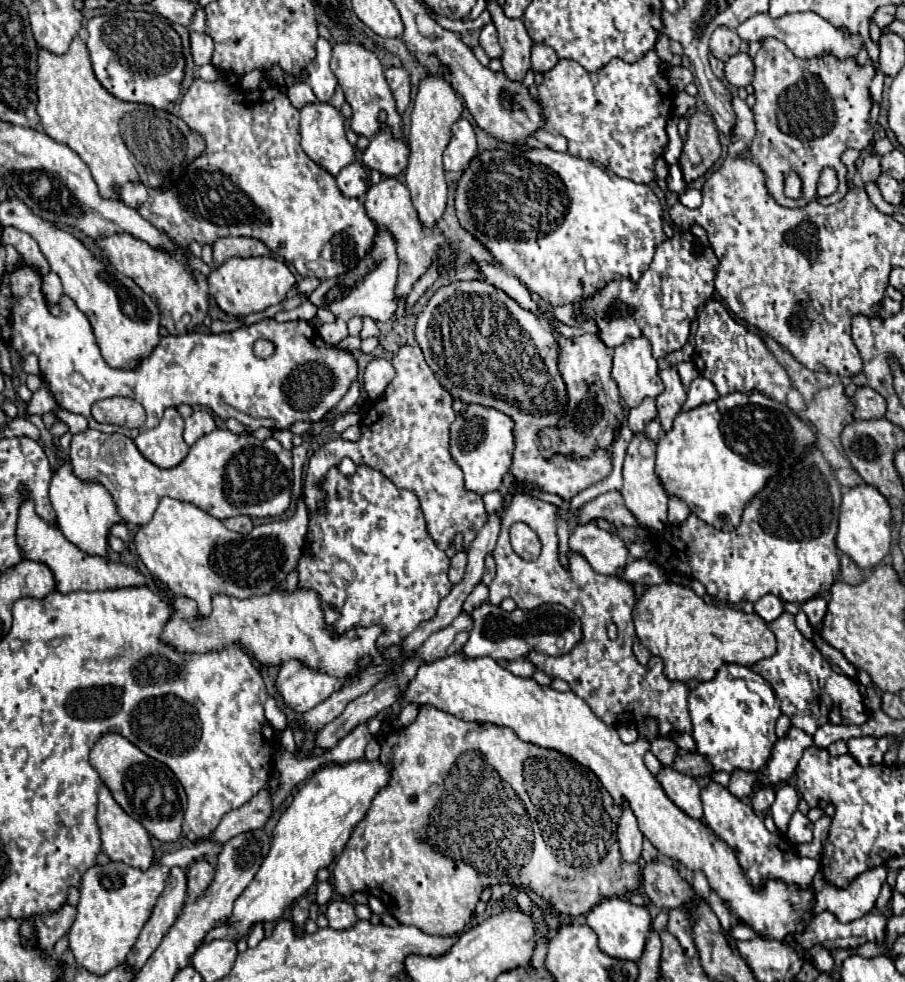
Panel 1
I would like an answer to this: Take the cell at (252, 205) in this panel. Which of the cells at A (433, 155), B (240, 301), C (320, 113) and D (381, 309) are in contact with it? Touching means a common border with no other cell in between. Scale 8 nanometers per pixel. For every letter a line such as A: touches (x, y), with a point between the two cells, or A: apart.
A: apart
B: touches (280, 257)
C: touches (305, 151)
D: touches (358, 262)

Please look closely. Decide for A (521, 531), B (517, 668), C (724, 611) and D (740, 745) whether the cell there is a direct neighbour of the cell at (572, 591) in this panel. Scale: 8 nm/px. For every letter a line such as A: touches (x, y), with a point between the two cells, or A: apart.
A: touches (535, 534)
B: touches (531, 662)
C: touches (665, 674)
D: touches (688, 709)

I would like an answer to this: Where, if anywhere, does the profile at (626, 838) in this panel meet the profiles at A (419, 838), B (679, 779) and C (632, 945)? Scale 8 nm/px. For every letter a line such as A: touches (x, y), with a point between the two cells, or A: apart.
A: touches (618, 842)
B: apart
C: apart

